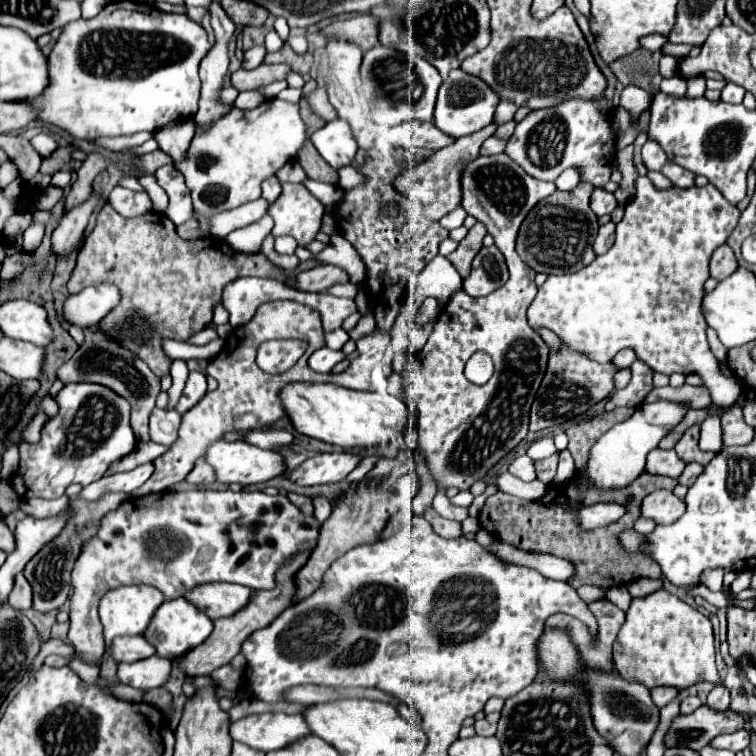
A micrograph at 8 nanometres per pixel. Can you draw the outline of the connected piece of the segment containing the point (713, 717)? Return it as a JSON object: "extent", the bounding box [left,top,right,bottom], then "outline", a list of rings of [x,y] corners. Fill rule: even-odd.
{"extent":[666,705,746,751],"outline":[[[702,705],[694,713],[674,719],[674,725],[666,735],[666,747],[690,747],[700,751],[716,735],[734,733],[742,729],[744,723],[746,719],[732,709],[716,711]]]}

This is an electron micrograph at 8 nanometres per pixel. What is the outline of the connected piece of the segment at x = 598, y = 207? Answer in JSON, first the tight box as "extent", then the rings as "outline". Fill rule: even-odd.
{"extent":[590,189,618,217],"outline":[[[594,189],[592,199],[590,199],[590,207],[598,217],[606,215],[606,213],[612,213],[616,209],[616,205],[618,205],[618,201],[612,193],[608,193],[604,189]]]}

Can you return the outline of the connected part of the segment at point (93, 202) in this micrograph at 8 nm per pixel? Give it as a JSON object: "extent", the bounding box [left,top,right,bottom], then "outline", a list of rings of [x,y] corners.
{"extent":[52,191,108,255],"outline":[[[92,191],[90,197],[88,197],[84,203],[72,207],[72,209],[62,217],[60,225],[58,225],[58,227],[54,229],[54,233],[52,233],[52,251],[54,251],[56,255],[70,253],[70,251],[74,249],[74,245],[80,241],[80,237],[82,237],[82,233],[84,233],[84,229],[86,229],[86,225],[88,225],[88,221],[90,221],[90,215],[92,215],[92,213],[96,211],[96,207],[98,207],[100,203],[104,203],[104,201],[108,201],[108,199],[104,199],[100,193]]]}

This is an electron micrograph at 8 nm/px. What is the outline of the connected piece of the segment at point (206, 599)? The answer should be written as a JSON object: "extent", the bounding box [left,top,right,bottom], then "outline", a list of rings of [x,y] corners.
{"extent":[186,583,254,621],"outline":[[[220,583],[220,585],[202,585],[200,589],[194,589],[188,593],[186,599],[190,599],[198,609],[204,609],[212,621],[220,617],[230,617],[238,611],[242,611],[252,599],[254,589],[234,583]]]}

